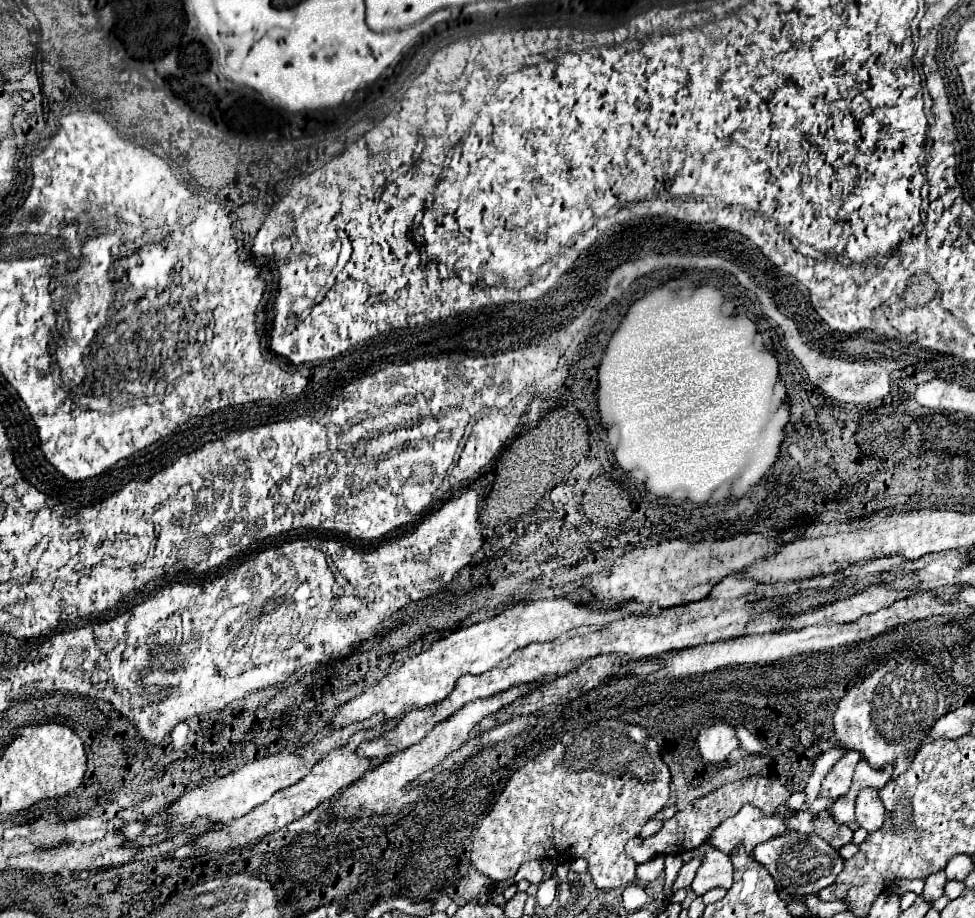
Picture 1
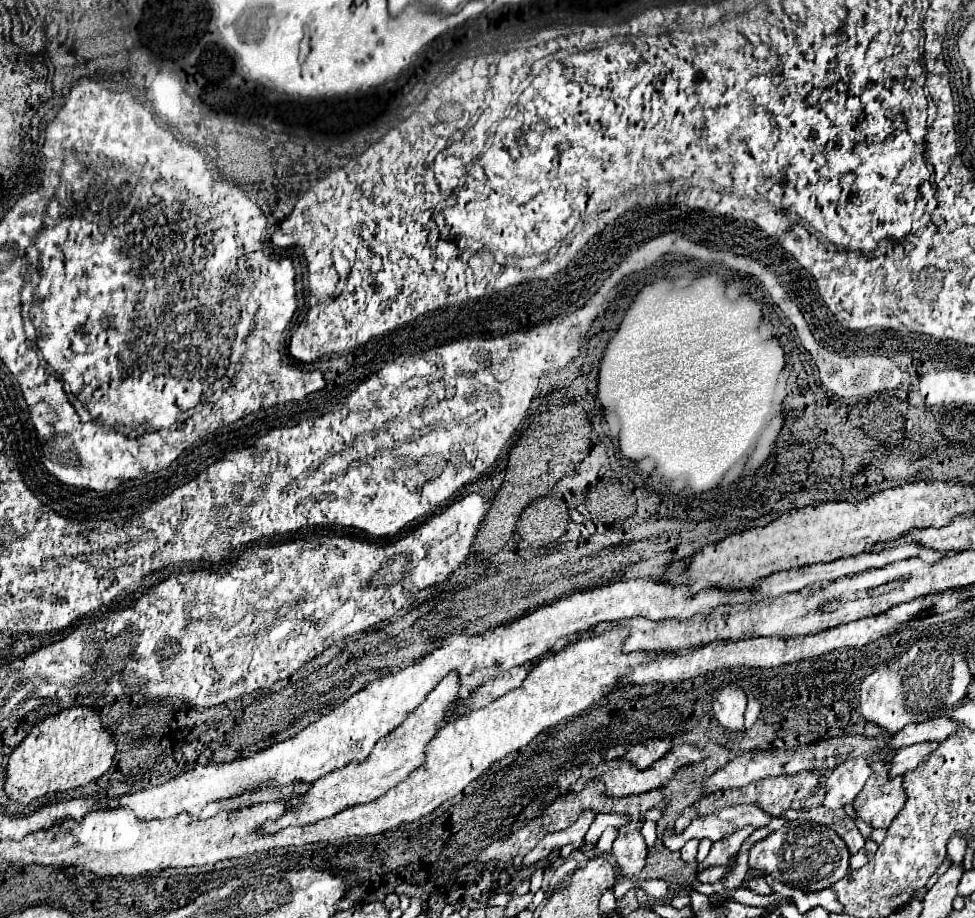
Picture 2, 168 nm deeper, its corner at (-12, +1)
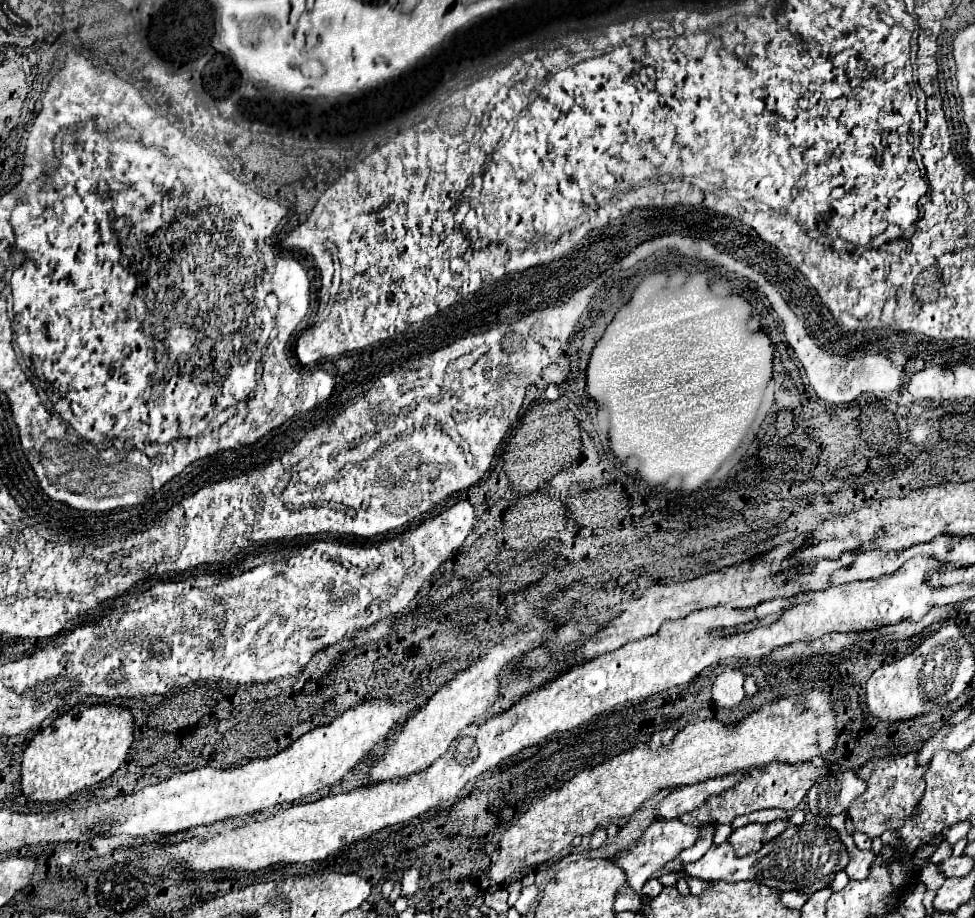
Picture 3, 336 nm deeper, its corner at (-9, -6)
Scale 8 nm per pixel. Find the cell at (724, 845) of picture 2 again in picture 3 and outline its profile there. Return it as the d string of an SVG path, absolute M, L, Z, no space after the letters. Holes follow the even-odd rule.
M775 820L769 824L747 824L735 832L731 832L729 842L735 848L737 856L755 854L761 850L767 842L777 838L789 824L785 820Z

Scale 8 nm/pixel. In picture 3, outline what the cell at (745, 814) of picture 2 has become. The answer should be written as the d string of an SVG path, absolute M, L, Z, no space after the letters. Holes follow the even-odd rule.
M673 820L673 822L653 822L637 842L633 842L629 848L621 850L615 854L613 862L625 872L625 880L627 884L635 890L641 892L641 886L651 878L651 874L659 872L667 862L675 860L679 856L679 852L683 848L693 846L693 842L699 836L699 826L691 826L691 824L683 824L681 820Z

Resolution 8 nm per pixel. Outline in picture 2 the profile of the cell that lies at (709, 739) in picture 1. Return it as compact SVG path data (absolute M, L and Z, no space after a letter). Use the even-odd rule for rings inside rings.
M724 687L714 695L714 719L728 733L744 733L746 695L738 687Z

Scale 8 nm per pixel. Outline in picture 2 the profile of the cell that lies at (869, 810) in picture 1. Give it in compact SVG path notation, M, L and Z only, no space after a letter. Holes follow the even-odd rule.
M881 760L869 763L872 775L868 777L864 791L854 799L854 809L862 821L876 829L888 829L892 819L906 803L902 789L902 777L888 777L888 762Z

